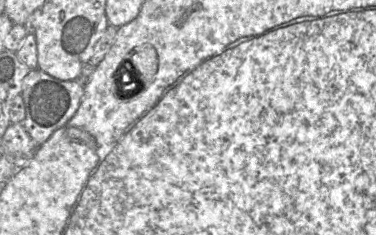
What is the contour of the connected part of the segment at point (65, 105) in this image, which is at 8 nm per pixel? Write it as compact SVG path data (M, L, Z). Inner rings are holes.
M40 69L30 70L23 80L20 93L25 106L22 127L38 146L42 145L73 117L83 94L84 85L77 80L58 80Z

